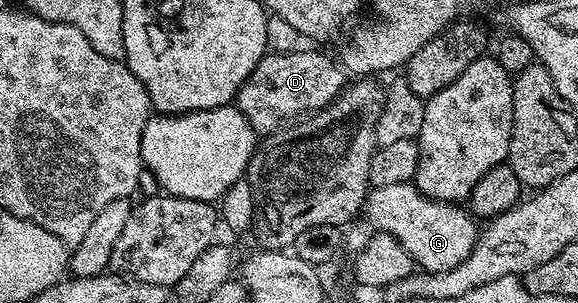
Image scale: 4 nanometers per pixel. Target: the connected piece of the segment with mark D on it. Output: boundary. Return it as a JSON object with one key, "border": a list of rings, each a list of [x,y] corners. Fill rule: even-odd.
{"border":[[[273,52],[265,54],[256,64],[256,69],[244,79],[234,101],[235,107],[239,108],[243,116],[247,116],[249,122],[254,125],[257,133],[268,134],[279,129],[285,122],[295,122],[313,112],[321,112],[327,104],[333,104],[344,91],[349,83],[350,76],[344,65],[330,57],[324,52]]]}

